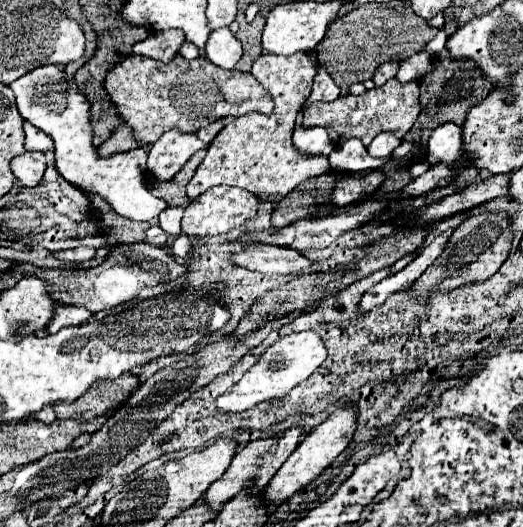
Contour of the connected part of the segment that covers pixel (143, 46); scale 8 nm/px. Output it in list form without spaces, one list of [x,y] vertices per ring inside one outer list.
[[[165,30],[165,32],[155,32],[151,34],[147,40],[135,42],[133,44],[133,54],[141,54],[141,56],[149,56],[161,62],[169,62],[177,52],[179,46],[183,44],[185,34],[183,30]]]

